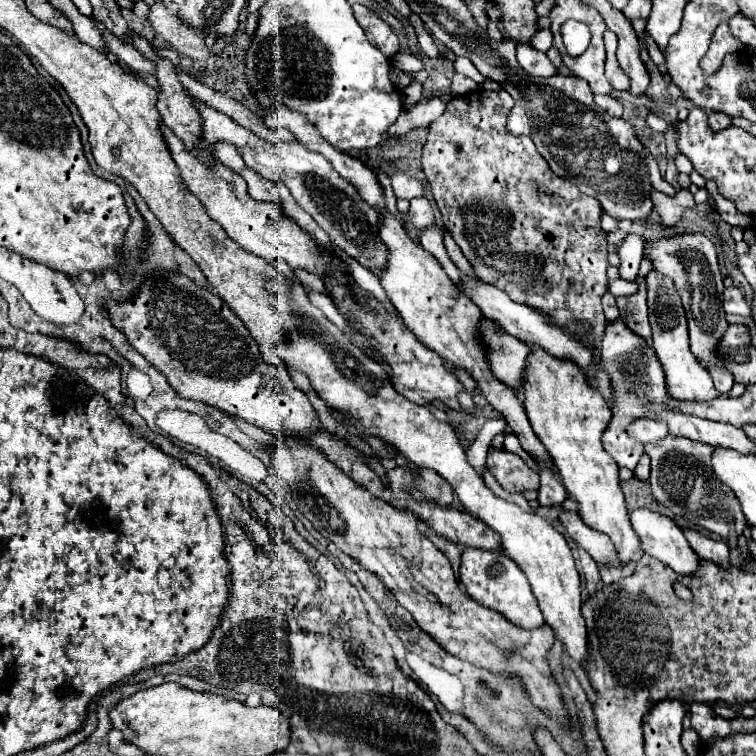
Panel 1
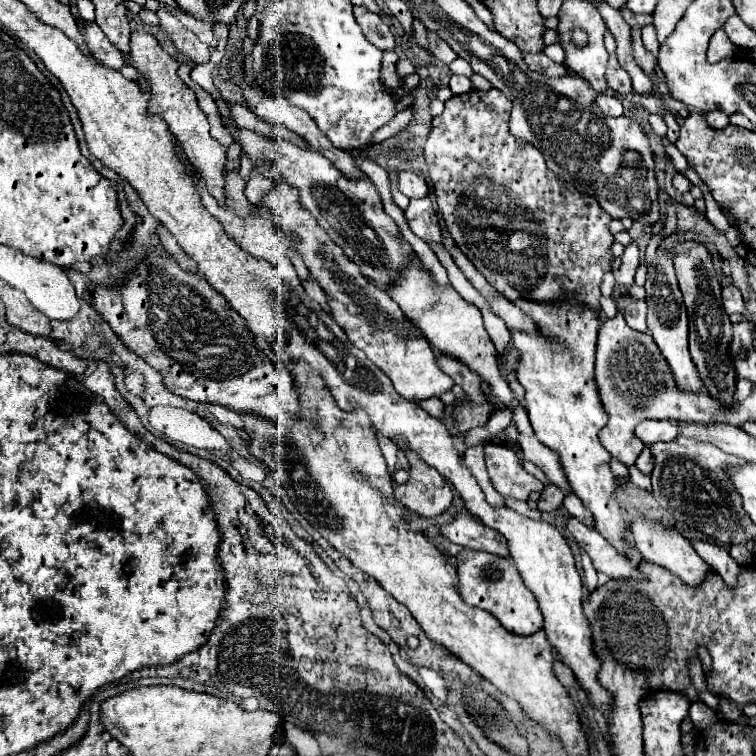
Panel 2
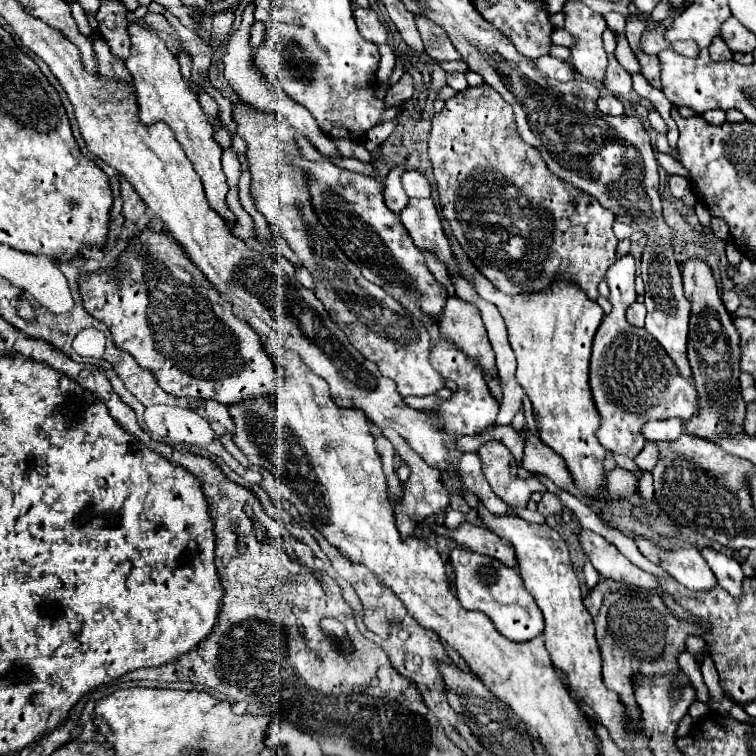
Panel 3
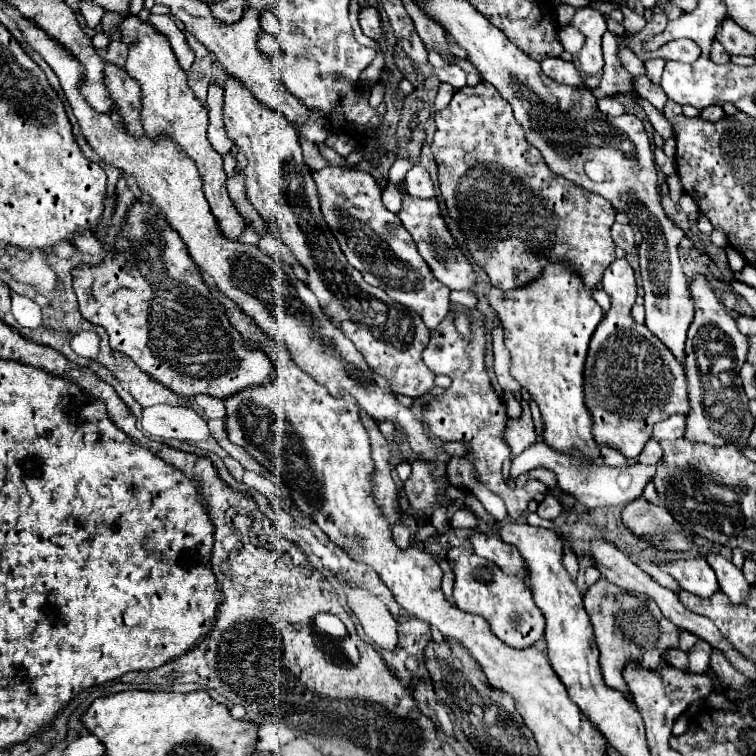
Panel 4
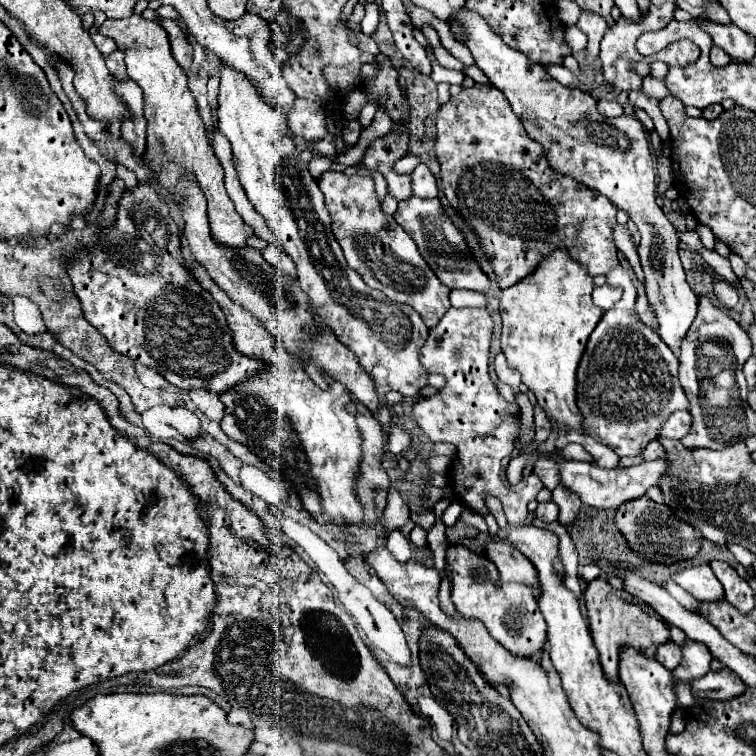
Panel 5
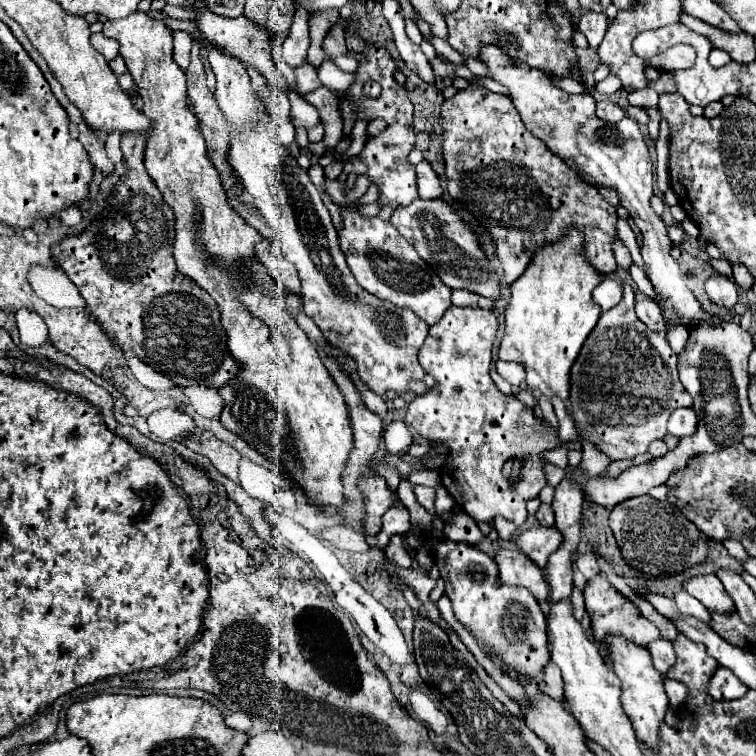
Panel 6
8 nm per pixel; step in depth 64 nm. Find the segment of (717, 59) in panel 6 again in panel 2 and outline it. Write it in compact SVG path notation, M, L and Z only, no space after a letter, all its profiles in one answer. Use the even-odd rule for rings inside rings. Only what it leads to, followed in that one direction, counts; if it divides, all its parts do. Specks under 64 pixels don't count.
M718 28L710 40L710 46L708 46L708 62L710 64L716 64L720 62L722 58L732 58L736 52L736 46L730 42L730 38L726 36L724 28Z

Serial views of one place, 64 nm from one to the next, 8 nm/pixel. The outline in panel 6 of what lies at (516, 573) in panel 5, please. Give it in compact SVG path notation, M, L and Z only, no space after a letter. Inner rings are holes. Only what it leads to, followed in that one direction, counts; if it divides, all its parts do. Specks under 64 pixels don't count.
M502 548L494 556L494 562L500 568L500 584L524 586L538 600L548 598L548 582L546 582L544 574L540 572L540 568L536 568L536 564L532 564L532 560L528 560L528 556L524 556L518 550Z

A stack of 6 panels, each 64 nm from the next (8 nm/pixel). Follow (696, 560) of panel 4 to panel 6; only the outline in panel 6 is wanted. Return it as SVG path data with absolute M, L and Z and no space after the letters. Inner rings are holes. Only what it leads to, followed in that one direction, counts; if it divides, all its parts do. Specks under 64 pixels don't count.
M704 574L704 576L692 576L684 580L684 590L698 598L708 610L734 610L734 604L730 596L726 594L722 582L714 574Z

